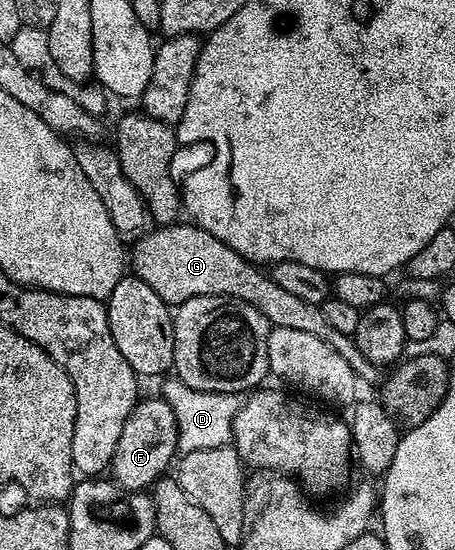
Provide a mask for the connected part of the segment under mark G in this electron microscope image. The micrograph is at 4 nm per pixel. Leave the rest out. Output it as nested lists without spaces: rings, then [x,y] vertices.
[[[182,225],[158,226],[145,234],[139,242],[133,243],[128,254],[128,266],[133,277],[144,280],[144,284],[148,284],[148,288],[152,288],[152,292],[156,292],[156,296],[160,296],[160,300],[164,300],[167,306],[176,308],[184,304],[184,300],[213,294],[220,294],[223,298],[239,298],[262,313],[270,321],[271,327],[296,328],[297,331],[312,333],[324,340],[324,343],[331,345],[348,360],[356,378],[363,383],[379,381],[380,367],[372,364],[372,360],[360,352],[351,335],[332,328],[321,306],[307,304],[293,292],[280,288],[273,276],[262,271],[265,269],[240,256],[228,248],[228,244],[216,240],[216,236],[204,232],[199,226]]]

